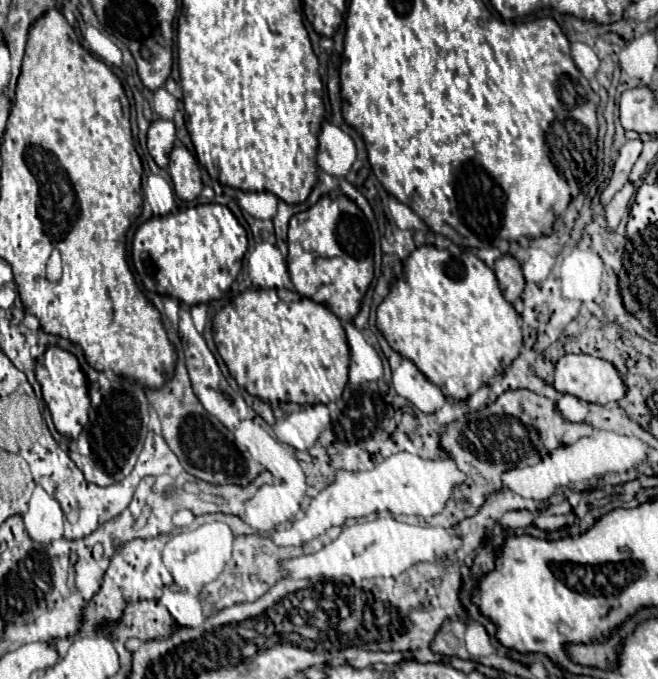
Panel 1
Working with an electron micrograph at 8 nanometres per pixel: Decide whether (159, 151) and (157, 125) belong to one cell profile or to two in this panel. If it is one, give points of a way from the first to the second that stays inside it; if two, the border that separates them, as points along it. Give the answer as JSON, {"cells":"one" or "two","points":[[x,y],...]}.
{"cells":"one","points":[[158,150],[165,137]]}

